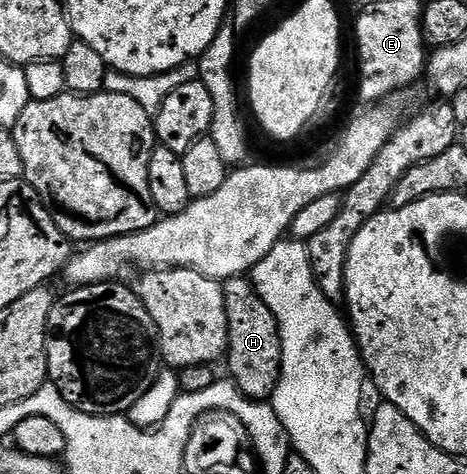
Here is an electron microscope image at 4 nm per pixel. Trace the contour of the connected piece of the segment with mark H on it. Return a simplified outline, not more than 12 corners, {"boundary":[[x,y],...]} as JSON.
{"boundary":[[248,276],[223,288],[228,376],[268,402],[281,374],[275,315]]}

